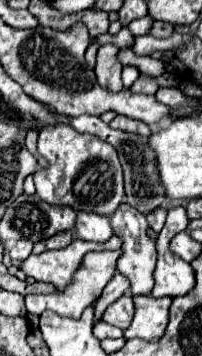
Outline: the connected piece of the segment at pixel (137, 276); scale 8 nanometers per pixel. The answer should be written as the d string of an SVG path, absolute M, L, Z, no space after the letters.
M120 204L116 212L112 212L108 216L110 226L114 230L116 236L120 236L122 240L122 256L118 258L118 270L130 278L130 288L132 294L150 294L152 290L152 272L154 272L154 264L156 264L156 242L148 236L148 222L146 216L142 212L138 212L134 206L130 204Z

